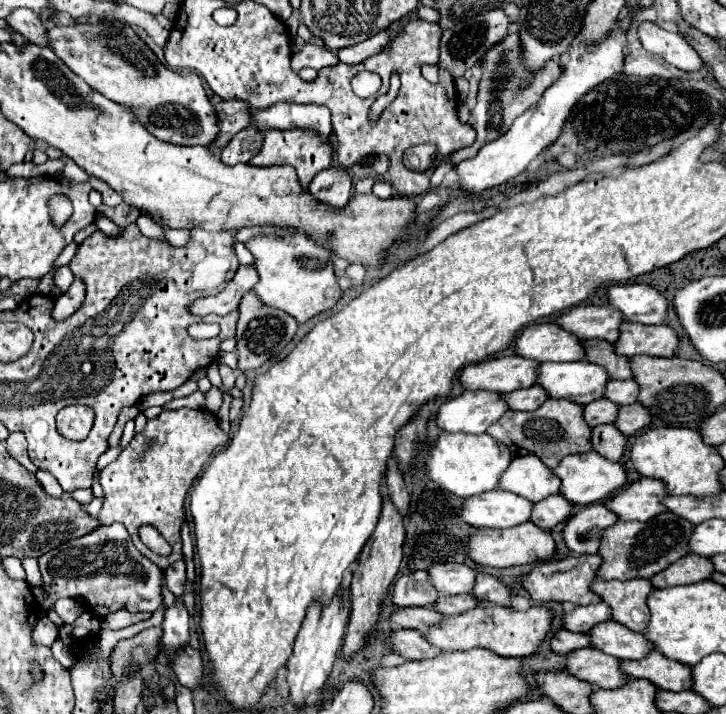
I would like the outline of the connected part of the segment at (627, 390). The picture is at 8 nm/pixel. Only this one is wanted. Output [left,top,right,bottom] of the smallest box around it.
[606,381,638,405]

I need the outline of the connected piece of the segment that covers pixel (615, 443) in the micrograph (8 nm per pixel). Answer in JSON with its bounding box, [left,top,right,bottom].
[592,425,628,461]

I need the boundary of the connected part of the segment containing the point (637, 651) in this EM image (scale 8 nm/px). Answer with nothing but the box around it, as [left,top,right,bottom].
[592,621,656,659]

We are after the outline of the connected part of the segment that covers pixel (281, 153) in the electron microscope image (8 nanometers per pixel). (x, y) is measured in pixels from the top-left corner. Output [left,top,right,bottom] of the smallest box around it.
[250,129,332,191]

